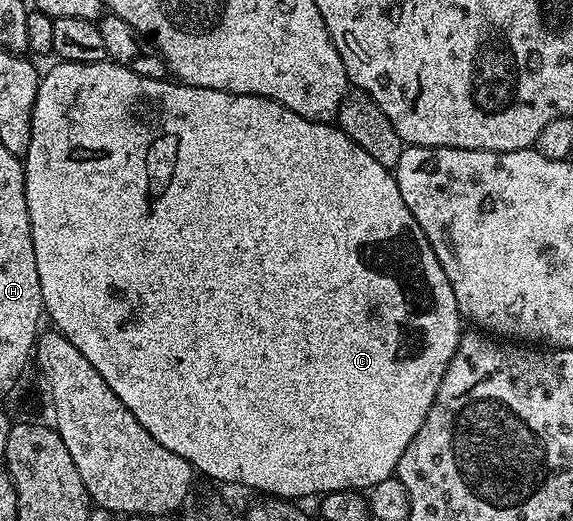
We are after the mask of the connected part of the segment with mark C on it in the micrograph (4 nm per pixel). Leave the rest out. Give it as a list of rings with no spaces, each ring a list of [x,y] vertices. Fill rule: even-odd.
[[[57,61],[57,62],[54,62],[54,64],[55,64],[55,65],[54,65],[54,67],[53,67],[53,68],[51,68],[51,69],[50,69],[50,71],[49,71],[49,72],[47,72],[47,73],[46,73],[46,75],[45,75],[45,72],[44,72],[44,74],[42,74],[42,75],[41,75],[41,76],[40,76],[40,79],[39,79],[39,82],[38,82],[38,85],[37,85],[37,96],[36,96],[36,97],[35,97],[35,109],[34,109],[34,110],[33,110],[33,120],[32,120],[32,121],[31,121],[31,145],[30,145],[30,146],[29,146],[29,153],[28,153],[28,155],[26,155],[26,156],[24,156],[24,159],[23,159],[23,166],[24,166],[24,168],[25,168],[25,192],[26,192],[26,193],[27,193],[27,213],[28,213],[28,214],[29,214],[29,216],[30,216],[30,217],[31,217],[31,237],[32,237],[32,238],[33,238],[33,244],[34,244],[34,245],[35,245],[35,265],[39,265],[39,285],[40,285],[40,286],[41,286],[41,288],[42,288],[42,289],[43,289],[43,301],[44,301],[44,302],[45,302],[45,315],[46,315],[46,316],[47,316],[47,319],[48,319],[48,322],[49,322],[49,319],[50,319],[50,321],[51,321],[51,322],[53,322],[53,323],[50,323],[50,324],[52,324],[52,326],[53,326],[53,327],[54,327],[54,328],[56,328],[56,330],[58,330],[58,331],[60,331],[60,333],[61,333],[61,335],[62,335],[62,336],[63,336],[63,337],[67,337],[67,341],[71,341],[71,345],[75,345],[75,349],[79,349],[79,353],[83,353],[83,357],[87,357],[87,361],[91,361],[91,365],[95,365],[95,369],[99,369],[99,377],[103,377],[103,381],[107,381],[107,385],[108,385],[108,386],[109,386],[109,388],[110,388],[110,389],[111,389],[111,393],[115,393],[115,397],[119,397],[119,401],[123,401],[123,405],[127,405],[127,409],[131,409],[131,413],[132,413],[132,414],[133,414],[133,416],[134,416],[134,417],[135,417],[135,421],[139,421],[139,425],[143,425],[143,429],[147,429],[147,433],[151,433],[151,437],[155,437],[155,441],[159,441],[159,445],[163,445],[163,449],[171,449],[171,453],[179,453],[179,457],[183,457],[183,458],[184,458],[184,459],[186,459],[186,461],[188,461],[188,462],[189,462],[189,463],[190,463],[190,464],[191,464],[191,465],[192,465],[192,466],[193,466],[193,470],[194,470],[194,472],[197,472],[197,473],[200,473],[200,474],[201,474],[201,471],[202,471],[202,473],[203,473],[203,474],[205,474],[205,475],[206,475],[206,477],[207,477],[207,478],[209,478],[209,479],[218,479],[218,481],[219,481],[219,482],[221,482],[221,483],[242,483],[242,485],[243,485],[243,486],[245,486],[245,487],[254,487],[254,489],[255,489],[255,490],[257,490],[257,491],[261,491],[261,492],[257,492],[257,493],[264,493],[264,494],[265,494],[265,495],[266,495],[266,496],[269,496],[269,497],[276,497],[276,498],[278,498],[278,499],[287,499],[287,500],[290,500],[290,501],[302,501],[302,500],[301,500],[301,499],[305,499],[305,498],[307,498],[307,497],[308,497],[308,495],[318,495],[318,497],[324,497],[324,496],[325,496],[325,495],[327,495],[327,494],[331,494],[331,492],[333,492],[333,491],[339,491],[339,490],[347,490],[347,489],[351,489],[351,490],[353,490],[353,491],[361,491],[361,490],[362,490],[362,489],[368,489],[368,488],[370,488],[370,487],[373,487],[373,486],[374,486],[374,485],[375,485],[375,484],[377,484],[377,483],[378,483],[378,482],[379,482],[379,481],[383,481],[383,480],[384,480],[384,479],[391,479],[391,478],[394,478],[394,475],[395,475],[395,472],[396,472],[396,470],[397,470],[397,466],[398,466],[398,465],[399,465],[399,457],[403,457],[403,449],[407,449],[407,445],[411,445],[411,441],[412,441],[412,440],[413,440],[413,438],[414,438],[414,437],[415,437],[415,433],[419,433],[419,429],[420,429],[420,428],[421,428],[421,426],[422,426],[422,425],[424,425],[424,423],[425,423],[425,418],[426,418],[426,417],[427,417],[427,413],[428,413],[428,412],[429,412],[429,410],[430,410],[430,409],[431,409],[431,405],[432,405],[432,404],[433,404],[433,402],[434,402],[434,401],[435,401],[435,393],[436,393],[436,392],[437,392],[437,386],[438,386],[438,385],[440,385],[440,384],[441,384],[441,382],[442,382],[442,381],[443,381],[443,373],[444,373],[444,372],[445,372],[445,370],[446,370],[446,369],[447,369],[447,365],[448,365],[448,364],[449,364],[449,362],[450,362],[450,361],[451,361],[451,357],[452,357],[452,356],[453,356],[453,354],[454,354],[454,353],[455,353],[455,349],[456,349],[456,348],[457,348],[457,346],[458,346],[458,345],[459,345],[459,341],[460,341],[460,340],[461,340],[461,336],[462,336],[462,334],[463,334],[463,326],[462,326],[462,327],[461,327],[461,323],[462,323],[462,324],[463,324],[463,316],[462,316],[462,314],[461,314],[461,310],[459,310],[459,309],[458,309],[458,308],[457,308],[457,302],[456,302],[456,301],[455,301],[455,292],[453,292],[453,291],[452,291],[452,290],[451,290],[451,281],[447,281],[447,273],[443,273],[443,265],[439,265],[439,257],[435,257],[435,249],[431,249],[431,245],[430,245],[430,244],[429,244],[429,242],[428,242],[428,241],[427,241],[427,237],[426,237],[426,236],[425,236],[425,234],[424,234],[424,233],[423,233],[423,229],[419,229],[419,221],[415,221],[415,217],[411,217],[411,209],[407,209],[407,201],[403,201],[403,193],[399,193],[399,185],[398,185],[398,184],[397,184],[397,176],[396,176],[396,174],[394,174],[394,172],[393,172],[393,171],[392,171],[392,170],[390,170],[390,168],[388,168],[388,167],[384,167],[384,166],[383,166],[383,165],[379,165],[379,161],[375,161],[375,157],[371,157],[371,153],[367,153],[367,152],[366,152],[366,151],[364,151],[364,150],[363,150],[363,149],[359,149],[359,145],[355,145],[355,141],[351,141],[351,140],[350,140],[350,139],[348,139],[348,138],[347,138],[347,137],[346,137],[346,135],[344,135],[344,133],[342,133],[342,131],[341,131],[341,130],[339,130],[339,129],[338,129],[338,128],[337,128],[337,127],[336,127],[336,126],[333,126],[333,125],[330,125],[330,124],[328,124],[328,123],[316,123],[316,122],[315,122],[315,121],[311,121],[311,120],[310,120],[310,119],[304,119],[304,118],[303,118],[303,117],[299,117],[299,113],[295,113],[295,112],[294,112],[294,111],[293,111],[293,110],[292,110],[292,109],[290,109],[290,108],[289,108],[289,107],[284,107],[284,106],[283,106],[283,105],[282,105],[282,104],[281,104],[281,103],[280,103],[280,102],[279,102],[279,101],[275,101],[275,100],[274,100],[274,99],[261,99],[261,98],[259,98],[259,96],[258,96],[258,95],[236,95],[236,94],[235,94],[235,93],[227,93],[227,92],[226,92],[226,91],[216,91],[216,90],[215,90],[215,89],[203,89],[203,88],[202,88],[202,87],[189,87],[189,86],[188,86],[188,85],[186,85],[186,83],[178,83],[178,82],[176,82],[176,81],[170,81],[170,80],[169,80],[169,79],[168,79],[168,78],[164,78],[164,79],[152,79],[152,78],[151,78],[151,77],[139,77],[139,73],[131,73],[131,69],[127,69],[127,68],[126,68],[126,67],[124,67],[124,66],[123,66],[123,65],[119,65],[119,64],[118,64],[118,63],[114,63],[114,62],[112,62],[112,61],[106,61],[106,62],[104,62],[104,63],[62,63],[62,62],[60,62],[60,61]]]

